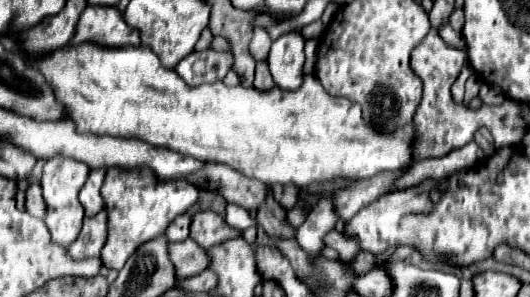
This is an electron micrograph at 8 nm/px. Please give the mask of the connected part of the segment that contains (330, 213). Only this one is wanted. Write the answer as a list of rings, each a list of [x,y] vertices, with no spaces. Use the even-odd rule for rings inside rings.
[[[321,198],[315,204],[315,210],[311,210],[311,214],[307,216],[305,224],[297,228],[297,242],[311,260],[321,258],[321,252],[325,248],[325,236],[335,230],[337,222],[339,216],[335,214],[335,206],[331,206],[331,202],[323,202]]]

